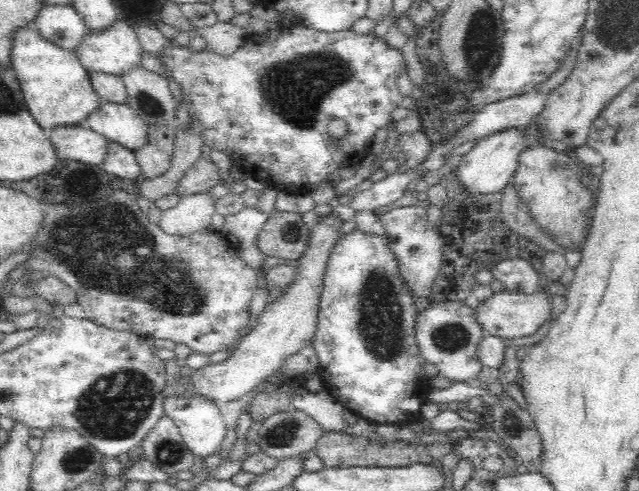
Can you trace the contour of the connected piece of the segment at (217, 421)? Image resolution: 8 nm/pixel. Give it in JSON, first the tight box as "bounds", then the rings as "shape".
{"bounds":[164,394,226,458],"shape":[[[195,394],[170,396],[164,400],[164,414],[178,426],[183,442],[193,453],[193,457],[210,458],[221,450],[226,434],[226,424],[219,408],[209,401]]]}

